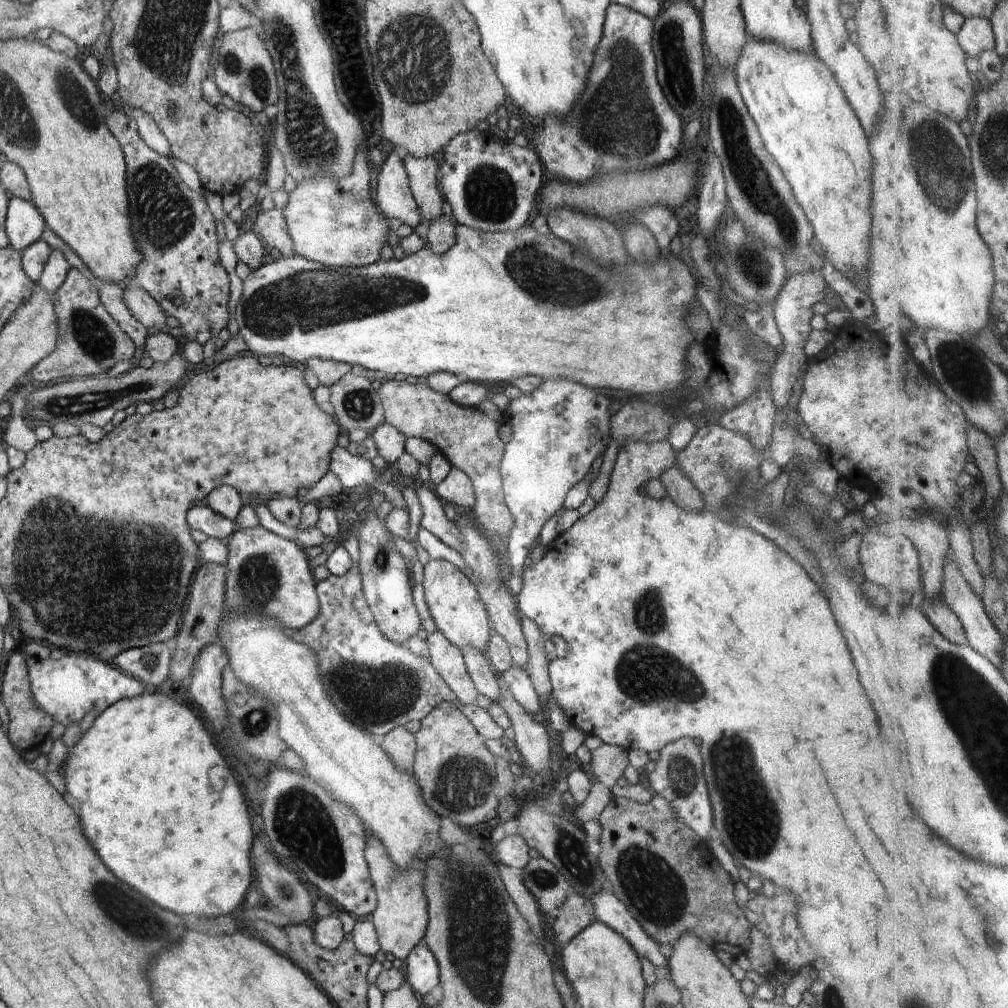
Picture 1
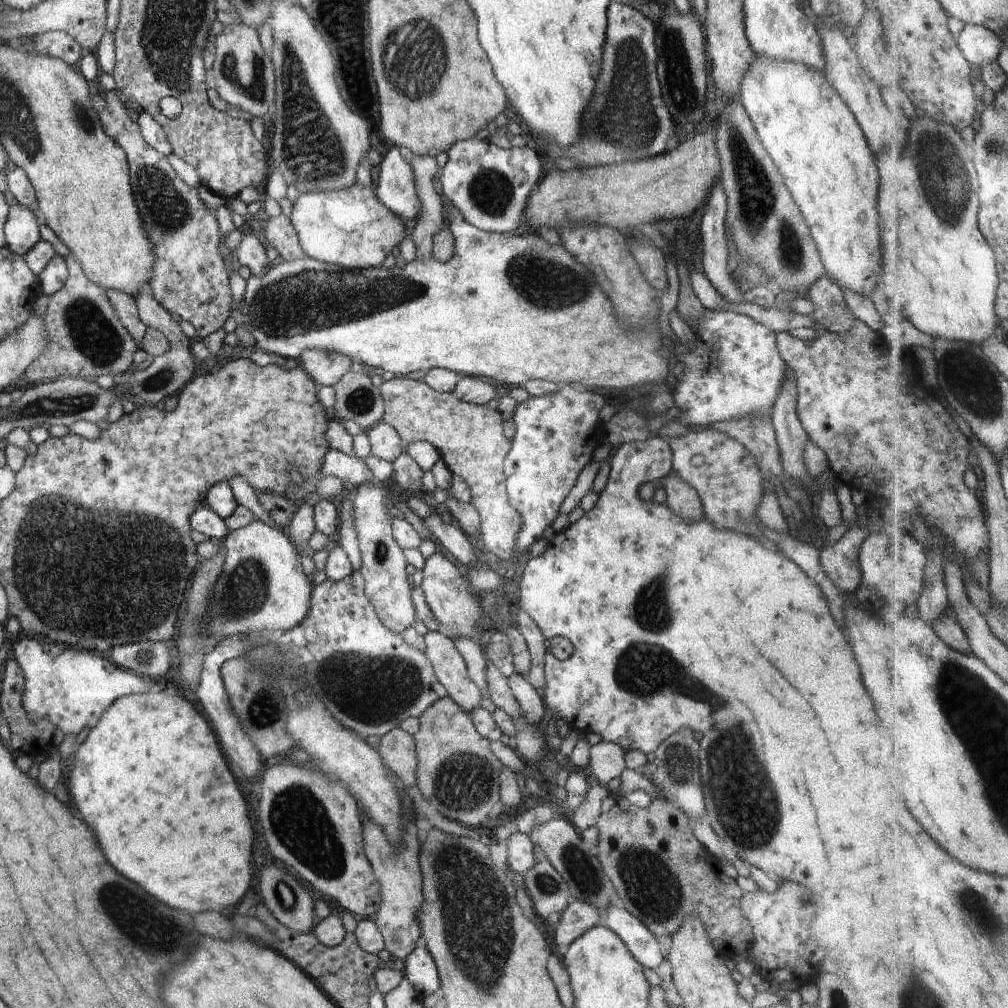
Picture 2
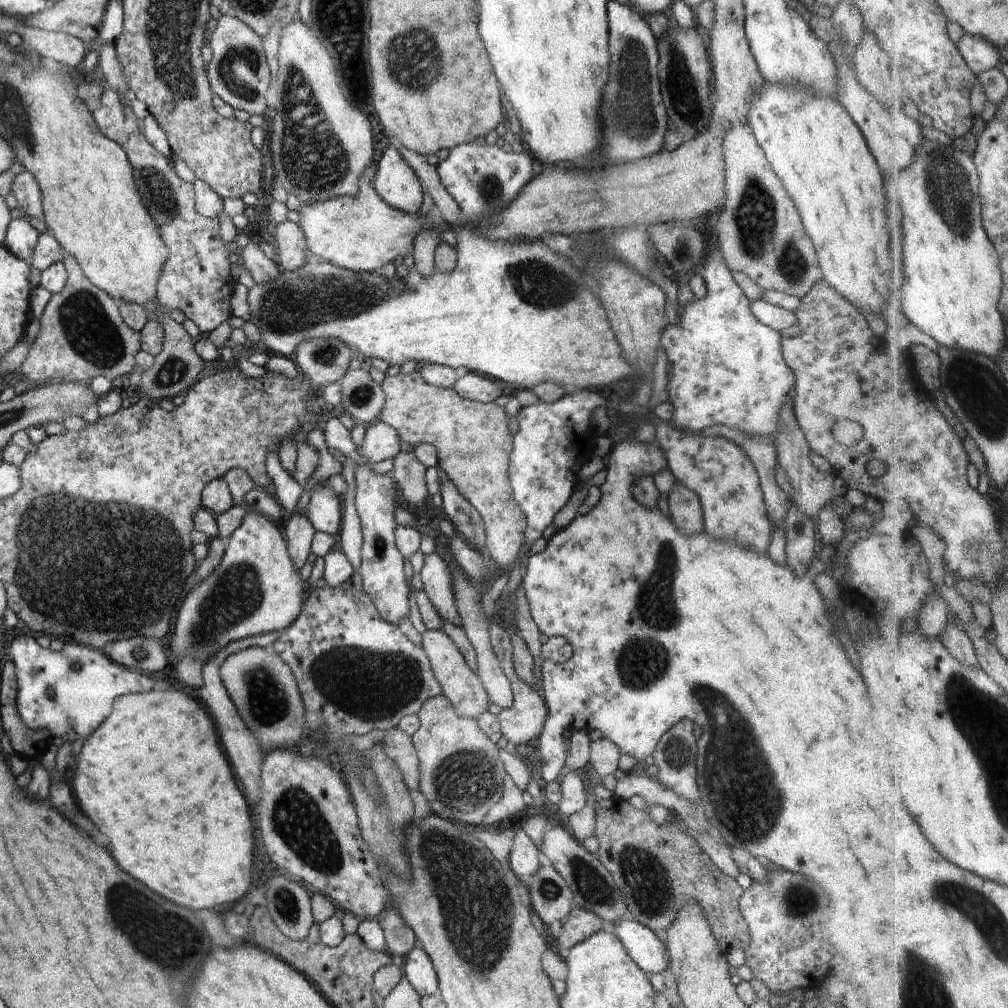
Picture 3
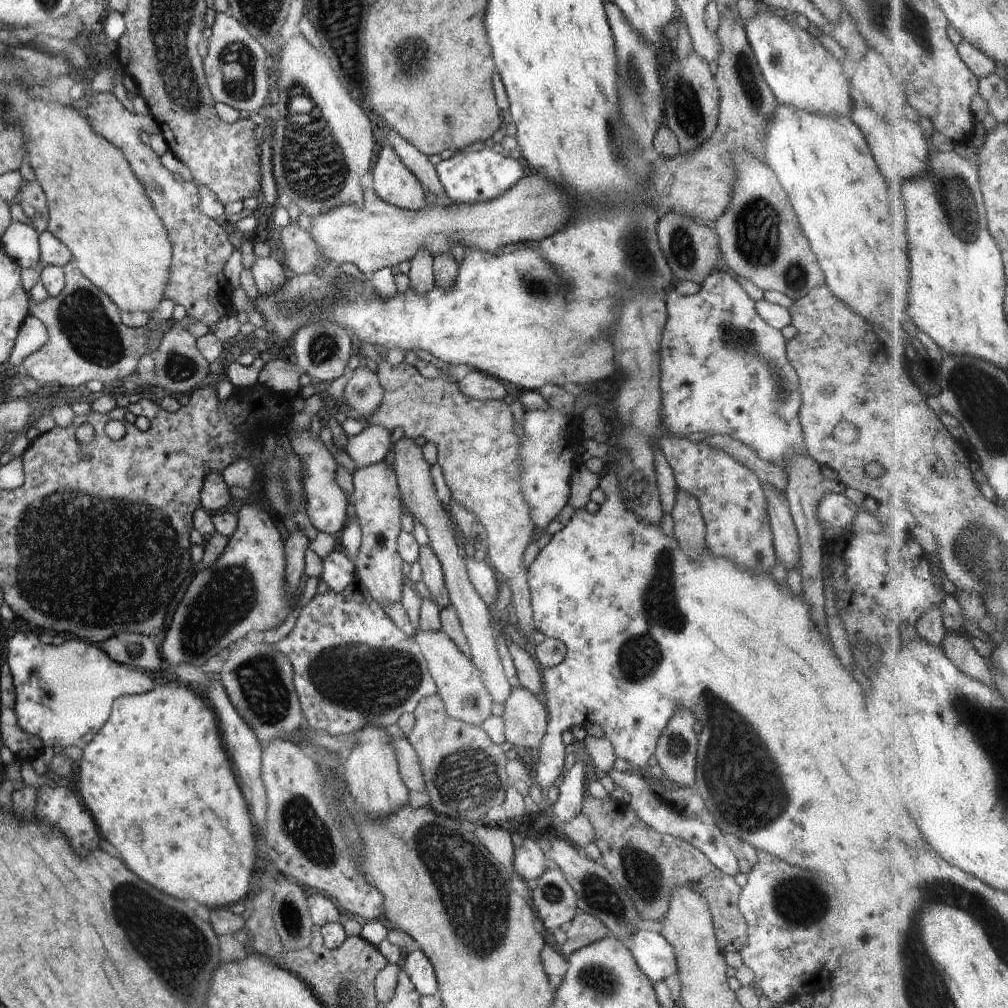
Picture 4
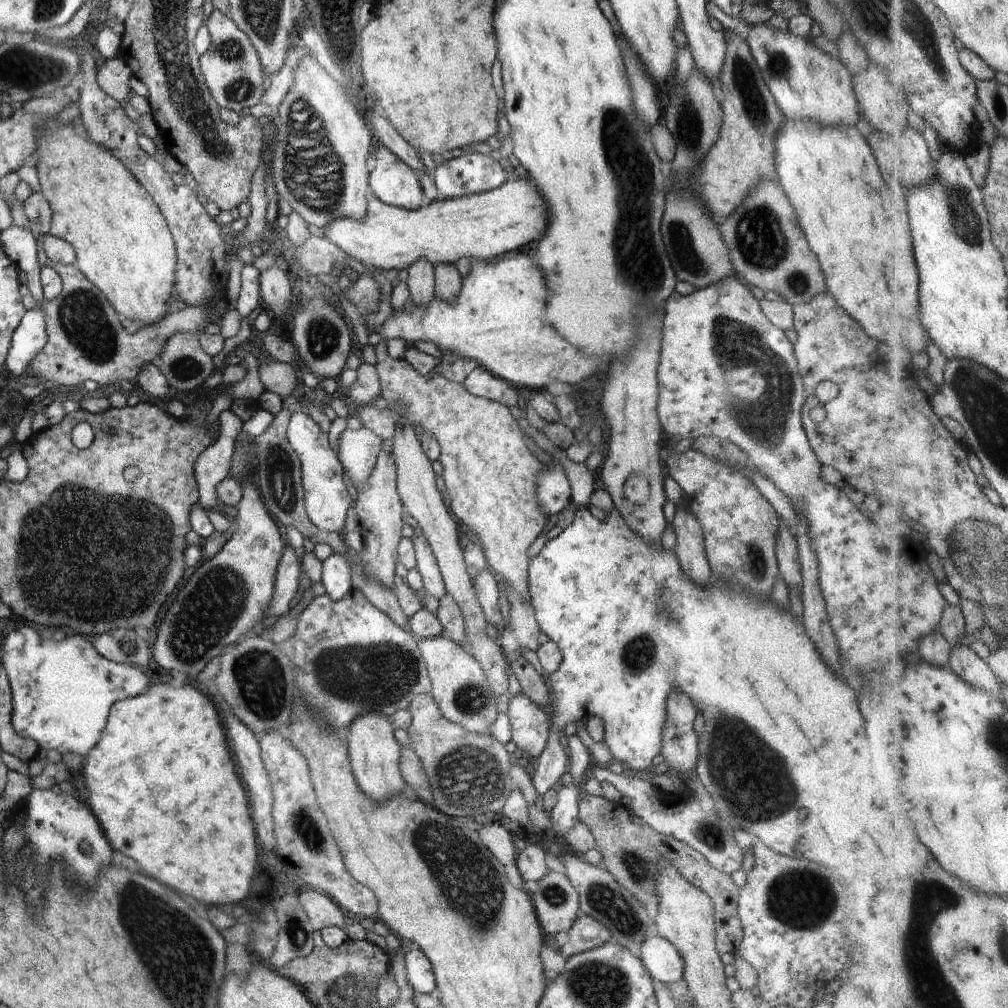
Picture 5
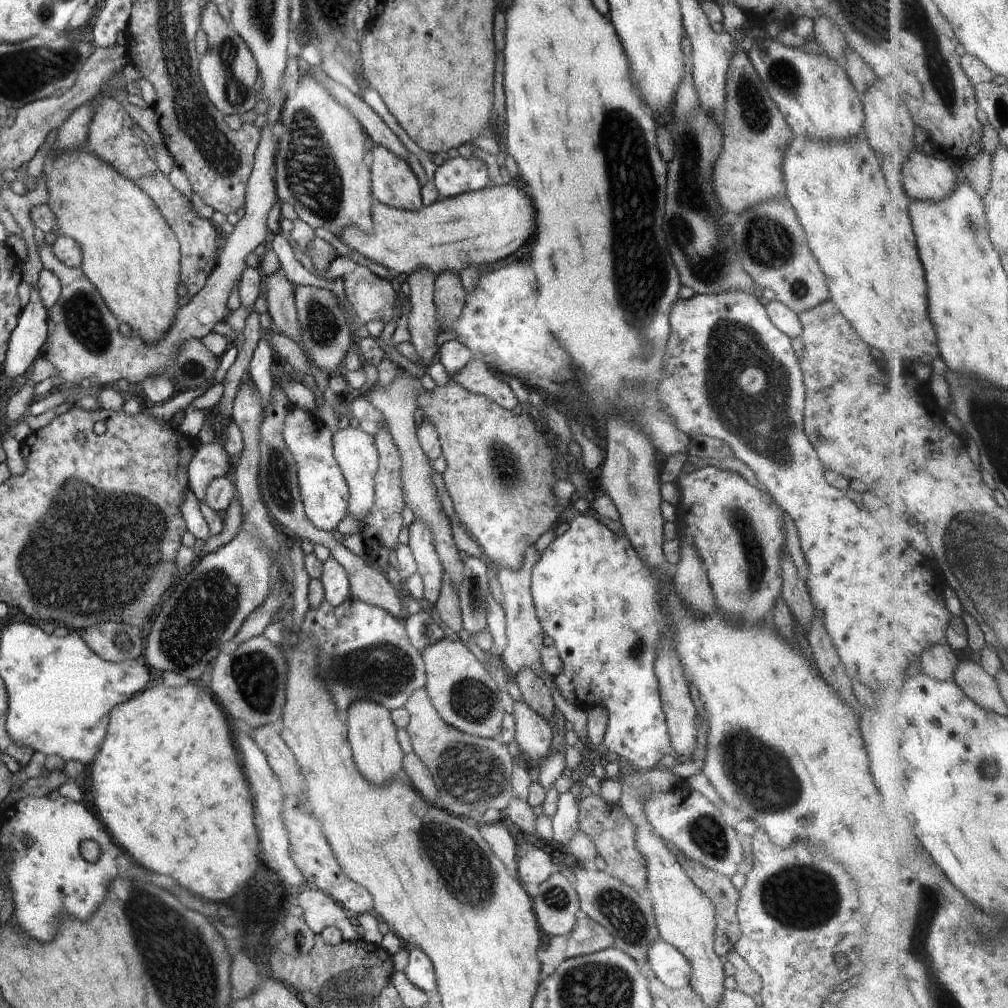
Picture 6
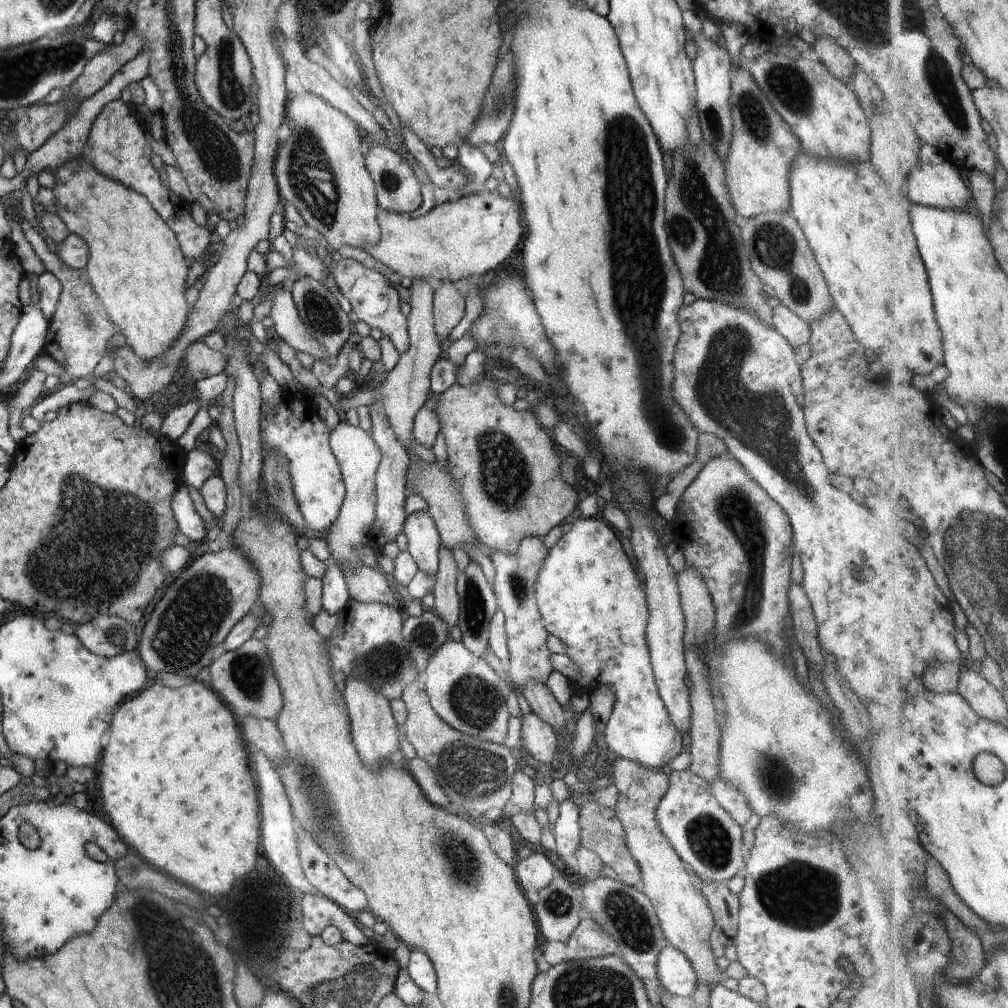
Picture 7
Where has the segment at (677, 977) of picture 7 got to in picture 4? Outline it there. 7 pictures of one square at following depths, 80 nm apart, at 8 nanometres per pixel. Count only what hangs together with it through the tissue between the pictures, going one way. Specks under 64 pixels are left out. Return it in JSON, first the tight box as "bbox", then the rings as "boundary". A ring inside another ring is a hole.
{"bbox":[628,929,677,983],"boundary":[[[638,929],[628,940],[637,965],[652,983],[677,972],[674,949],[660,933]]]}

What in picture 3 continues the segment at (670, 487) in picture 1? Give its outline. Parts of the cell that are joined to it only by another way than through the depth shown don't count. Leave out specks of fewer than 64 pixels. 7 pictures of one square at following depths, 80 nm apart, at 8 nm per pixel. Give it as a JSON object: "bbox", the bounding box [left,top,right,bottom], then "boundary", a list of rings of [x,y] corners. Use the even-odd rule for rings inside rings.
{"bbox":[668,480,704,537],"boundary":[[[675,480],[668,504],[671,521],[681,533],[688,537],[704,531],[703,508],[699,496],[693,490]]]}

